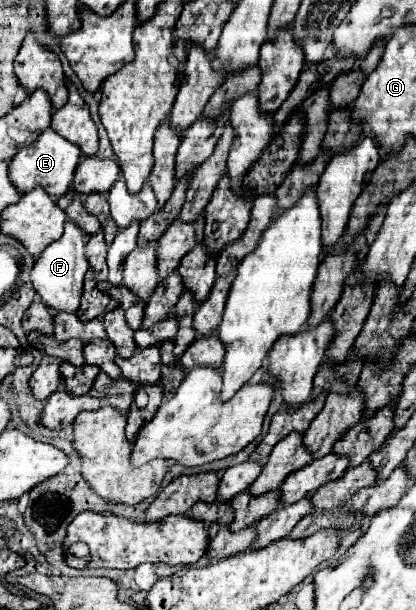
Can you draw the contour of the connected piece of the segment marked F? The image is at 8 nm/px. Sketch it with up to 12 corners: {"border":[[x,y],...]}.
{"border":[[72,220],[36,260],[42,302],[76,312],[88,270],[86,234]]}

